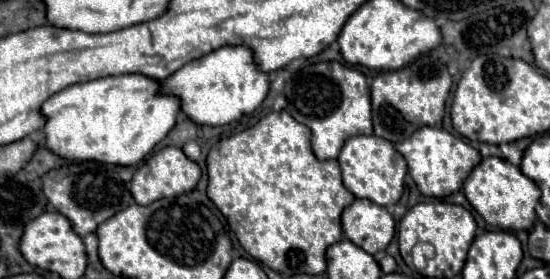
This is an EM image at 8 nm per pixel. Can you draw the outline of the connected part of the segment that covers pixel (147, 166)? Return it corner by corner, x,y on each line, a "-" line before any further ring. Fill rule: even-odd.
166,146
166,148
158,150
158,152
154,152
134,172
134,178
130,182
130,192
132,192
132,196
134,196
134,200
138,204
148,206
148,204
152,204
152,202
156,202
160,198
174,198
174,196
180,196
180,194
186,194
186,192
194,190
200,176
202,176
202,170
194,160
190,160
180,148

